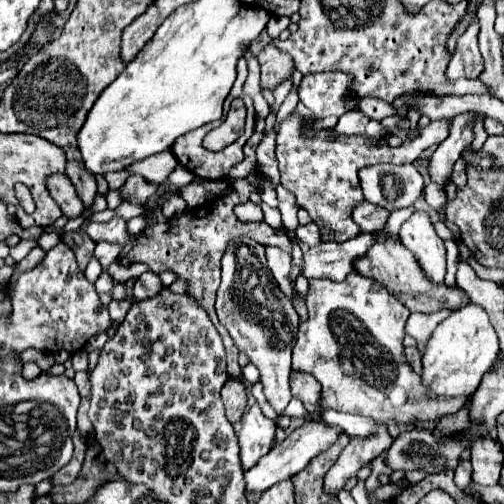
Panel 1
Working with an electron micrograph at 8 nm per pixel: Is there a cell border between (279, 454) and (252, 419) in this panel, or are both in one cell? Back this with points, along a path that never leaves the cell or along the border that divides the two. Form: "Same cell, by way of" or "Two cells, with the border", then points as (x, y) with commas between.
Two cells, with the border (245, 472), (254, 467), (266, 453), (269, 453), (277, 440)

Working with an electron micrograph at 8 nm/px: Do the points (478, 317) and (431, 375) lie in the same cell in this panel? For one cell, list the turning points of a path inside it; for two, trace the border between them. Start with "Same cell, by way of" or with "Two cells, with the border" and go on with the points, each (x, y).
Same cell, by way of (459, 337)

